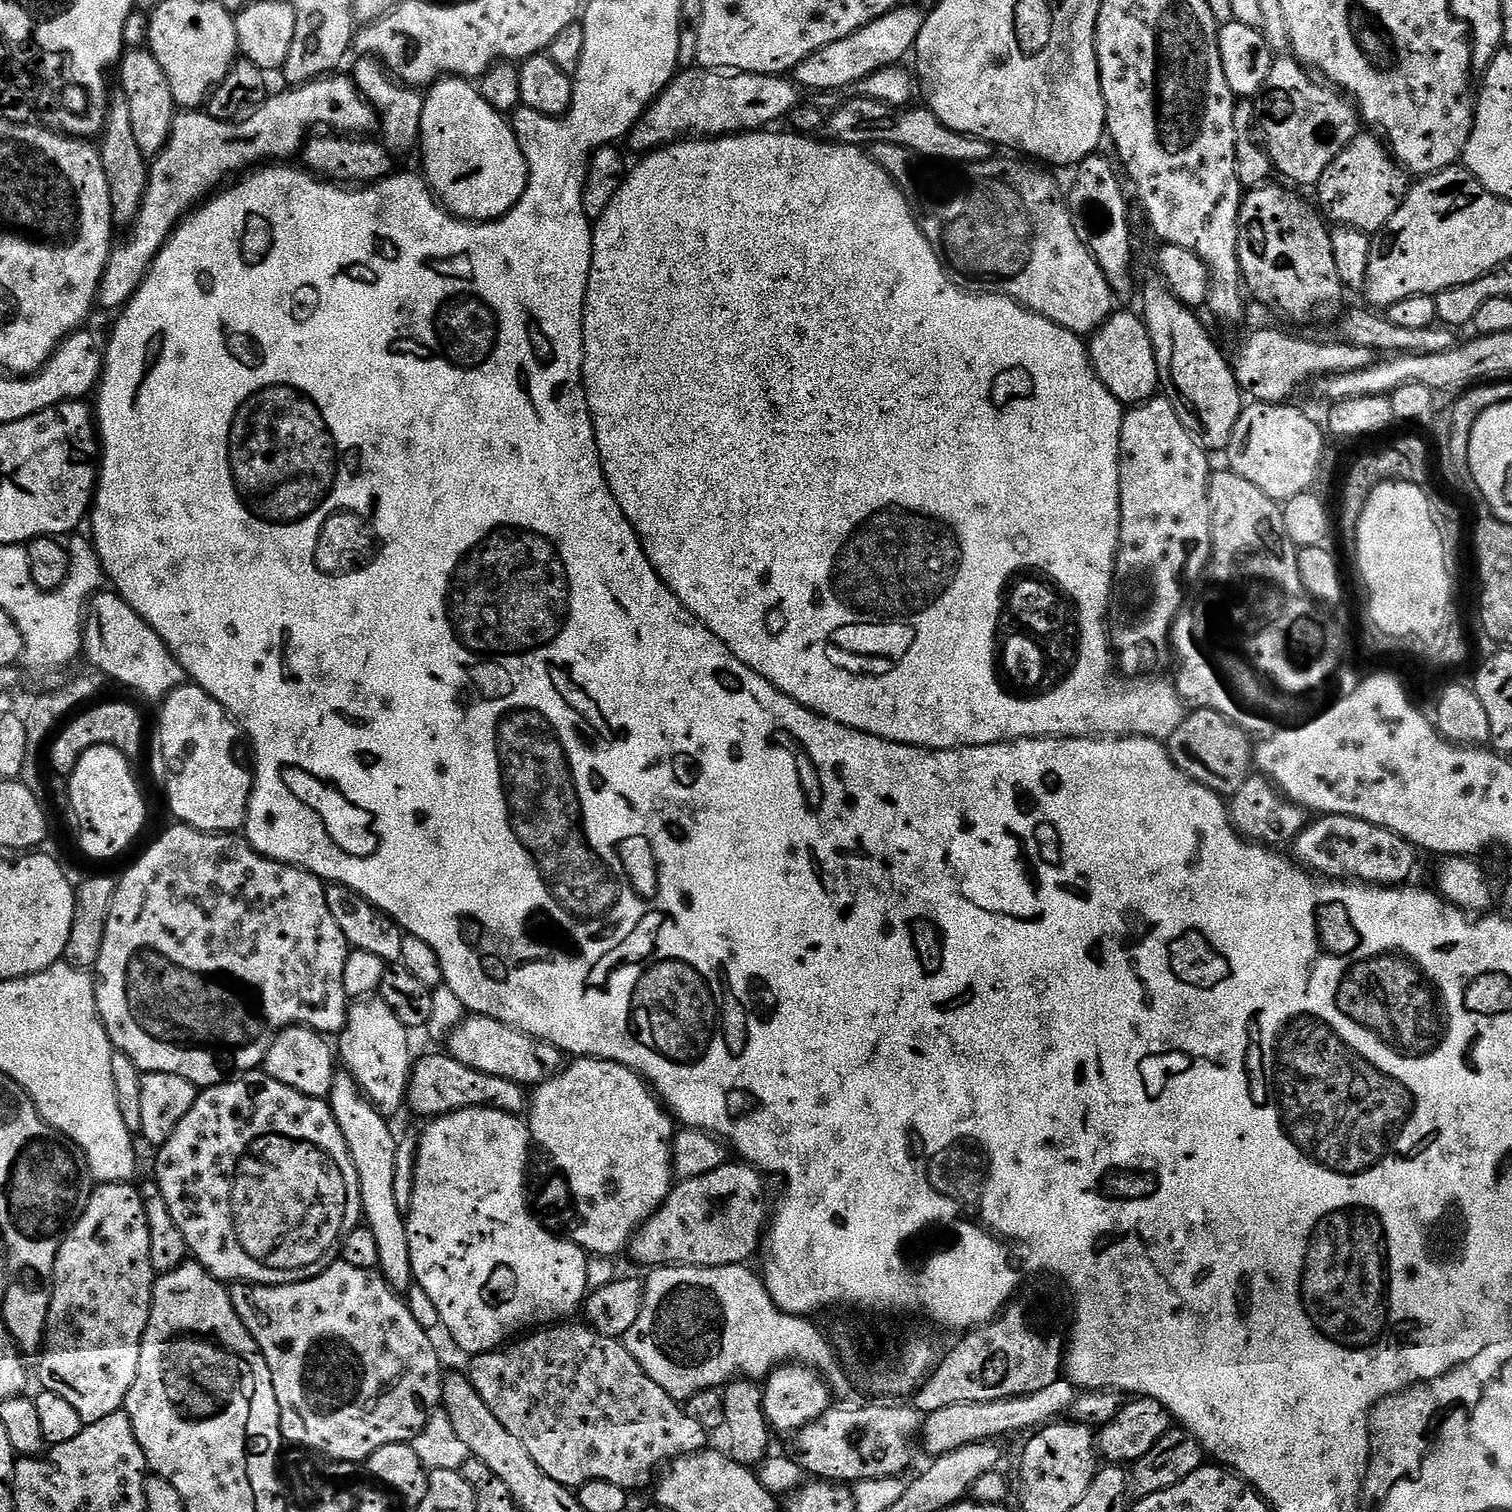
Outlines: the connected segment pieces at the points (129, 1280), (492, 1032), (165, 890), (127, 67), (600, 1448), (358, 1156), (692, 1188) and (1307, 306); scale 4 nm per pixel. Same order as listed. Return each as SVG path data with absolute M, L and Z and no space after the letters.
M135 1183L93 1187L88 1205L68 1229L52 1271L52 1297L44 1347L39 1353L40 1385L46 1392L62 1394L87 1426L110 1418L123 1409L138 1374L138 1358L150 1322L152 1291L158 1273L150 1262L150 1226L146 1222L144 1194Z
M465 1015L455 1030L446 1038L447 1051L458 1062L479 1072L513 1080L515 1084L535 1086L559 1072L562 1053L546 1040L528 1036L516 1028L498 1022L493 1016Z
M179 822L173 825L125 870L124 877L119 877L114 902L110 906L106 938L102 938L102 954L94 969L94 979L98 1014L112 1040L113 1049L125 1052L140 1067L141 1073L178 1074L203 1090L239 1073L259 1069L270 1046L276 1041L276 1035L285 1028L303 1026L321 1034L339 1034L346 1026L350 1007L346 986L342 986L342 973L346 970L350 945L338 922L334 922L334 914L330 914L325 881L297 865L261 856L243 835L203 832Z
M148 50L125 51L118 71L119 87L130 102L130 122L134 126L134 139L138 141L144 157L154 158L168 144L168 138L172 133L172 117L178 111L170 90L170 82L162 66L158 66L158 62Z
M557 1322L551 1326L541 1327L536 1330L540 1332L526 1337L525 1340L517 1339L515 1342L505 1343L492 1352L483 1352L471 1357L472 1365L466 1368L466 1375L474 1388L478 1390L482 1402L486 1402L486 1406L490 1406L490 1412L494 1414L494 1418L498 1418L498 1422L502 1422L502 1426L506 1426L506 1430L510 1430L510 1434L514 1434L514 1438L518 1438L518 1442L522 1442L522 1446L526 1446L526 1454L530 1454L530 1458L534 1458L534 1462L547 1476L554 1478L554 1482L573 1490L579 1490L586 1482L598 1482L599 1480L614 1482L614 1486L635 1490L635 1488L644 1488L648 1483L650 1483L649 1485L653 1483L654 1477L657 1475L656 1468L663 1469L669 1462L675 1462L683 1456L695 1456L697 1452L705 1451L707 1444L704 1443L710 1436L709 1429L698 1426L698 1422L694 1422L694 1418L688 1416L681 1401L675 1400L670 1394L666 1394L666 1390L662 1390L662 1386L658 1386L658 1382L654 1382L654 1378L650 1378L650 1374L646 1374L646 1370L642 1370L642 1366L638 1366L638 1362L628 1353L628 1349L617 1337L604 1336L584 1322L572 1323Z
M346 1070L337 1071L326 1099L332 1106L338 1130L342 1130L342 1138L346 1138L354 1170L358 1170L362 1216L366 1227L374 1230L374 1239L378 1241L378 1271L395 1292L407 1293L414 1281L410 1266L408 1226L394 1199L394 1154L398 1136L392 1133L388 1125L391 1123L365 1098L363 1090Z
M729 1162L702 1174L702 1178L681 1180L664 1199L664 1205L637 1230L630 1241L630 1253L640 1264L647 1266L679 1266L696 1264L699 1268L722 1264L742 1264L761 1251L762 1237L770 1220L770 1200L764 1197L764 1180L761 1169L747 1162Z
M1265 182L1243 193L1240 201L1240 272L1244 276L1244 282L1251 299L1253 296L1254 299L1261 300L1266 307L1277 308L1282 315L1289 316L1292 320L1312 320L1315 316L1322 315L1327 308L1332 308L1339 302L1340 292L1342 293L1342 285L1338 278L1338 266L1334 266L1332 234L1325 217L1313 201L1311 204L1310 201L1303 200L1298 193L1291 192L1291 190L1296 190L1293 190L1291 187L1288 188L1279 188L1278 185L1272 184L1272 182Z

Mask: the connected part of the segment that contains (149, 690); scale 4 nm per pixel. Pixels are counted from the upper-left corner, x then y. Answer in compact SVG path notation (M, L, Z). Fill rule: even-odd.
M101 590L92 597L90 611L84 622L84 647L83 659L88 659L93 664L95 671L109 681L117 680L144 696L149 696L155 702L163 701L173 690L185 683L184 667L174 658L174 654L162 642L162 638L148 625L138 613L121 597L112 590Z

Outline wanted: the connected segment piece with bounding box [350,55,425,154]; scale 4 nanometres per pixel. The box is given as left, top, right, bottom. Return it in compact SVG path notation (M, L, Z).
M361 55L350 69L352 80L358 86L361 96L368 101L370 107L380 114L379 135L389 152L399 154L408 152L420 143L420 127L422 126L422 110L425 93L419 87L409 86L396 79L381 60L375 56Z

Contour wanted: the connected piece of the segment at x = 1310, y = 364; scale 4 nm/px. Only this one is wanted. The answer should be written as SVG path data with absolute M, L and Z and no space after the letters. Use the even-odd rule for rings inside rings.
M1260 328L1237 346L1236 353L1231 353L1230 363L1241 393L1261 404L1282 404L1311 380L1319 381L1370 367L1374 363L1374 352L1358 344L1323 344L1320 340L1303 340L1276 328Z

